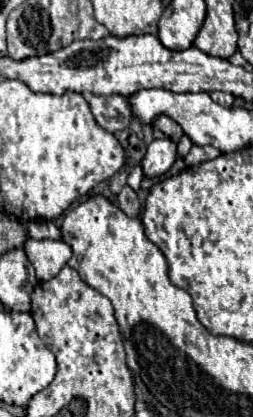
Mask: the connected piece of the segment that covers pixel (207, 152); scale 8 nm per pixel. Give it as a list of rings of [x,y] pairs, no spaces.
[[[192,146],[192,150],[188,152],[188,156],[184,158],[186,166],[192,166],[192,164],[200,164],[200,162],[206,162],[206,160],[212,160],[220,154],[220,150],[212,148],[212,146]]]

